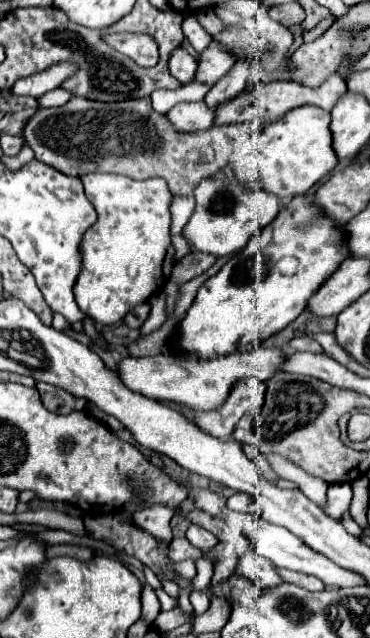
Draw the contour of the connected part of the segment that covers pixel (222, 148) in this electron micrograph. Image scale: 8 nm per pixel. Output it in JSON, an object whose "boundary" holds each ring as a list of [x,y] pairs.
{"boundary":[[[72,98],[60,108],[38,108],[24,124],[24,140],[34,150],[36,160],[60,170],[68,176],[84,176],[88,172],[114,172],[124,174],[136,180],[160,176],[168,182],[172,194],[192,194],[196,184],[208,178],[212,172],[220,170],[232,152],[232,142],[240,134],[250,134],[262,130],[262,124],[256,120],[252,124],[230,124],[230,126],[212,126],[210,130],[198,134],[180,134],[172,128],[166,116],[158,114],[150,106],[150,98],[124,100],[124,102],[92,102],[88,98]]]}

